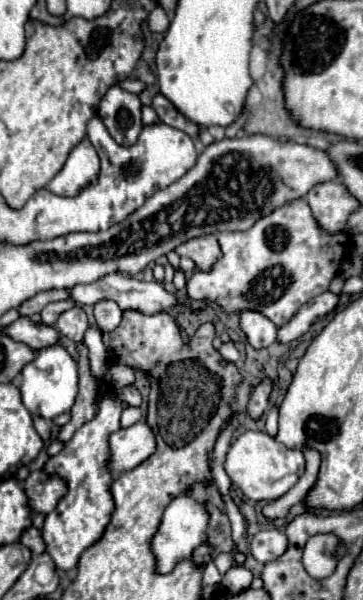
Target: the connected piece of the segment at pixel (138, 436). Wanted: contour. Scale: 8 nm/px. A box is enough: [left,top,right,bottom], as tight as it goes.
[111,420,155,474]

